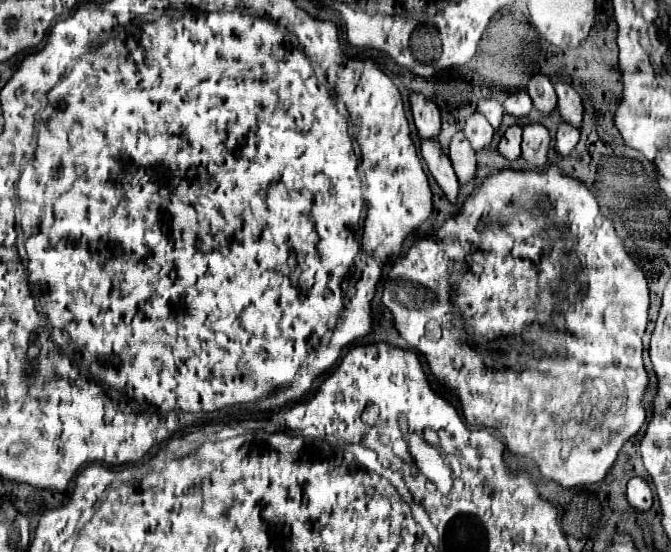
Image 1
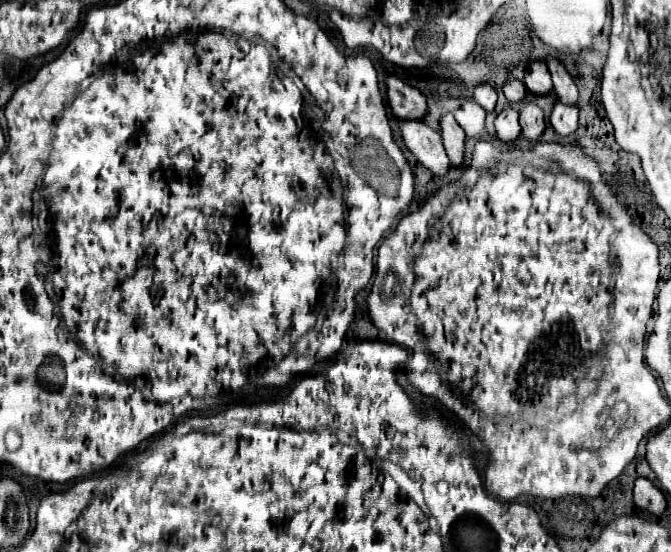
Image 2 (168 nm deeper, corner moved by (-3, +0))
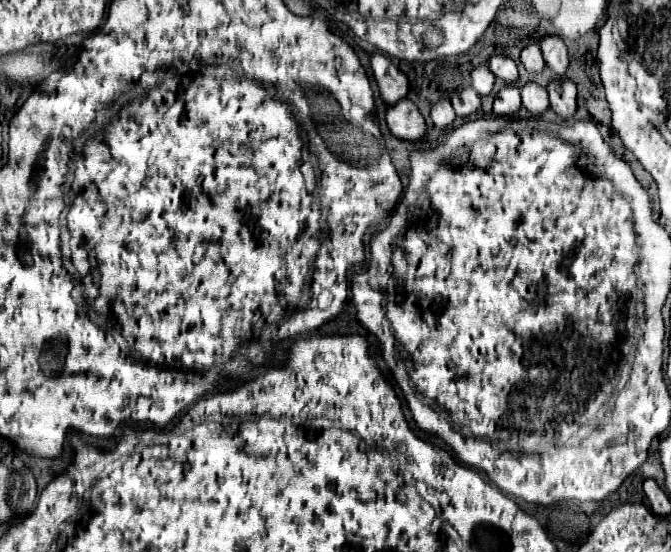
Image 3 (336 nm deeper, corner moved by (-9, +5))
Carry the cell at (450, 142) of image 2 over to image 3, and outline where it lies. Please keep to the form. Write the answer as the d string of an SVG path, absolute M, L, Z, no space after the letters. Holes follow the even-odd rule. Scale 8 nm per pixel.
M441 97L433 107L431 107L431 121L445 129L455 121L455 111L451 109L451 101L447 97Z

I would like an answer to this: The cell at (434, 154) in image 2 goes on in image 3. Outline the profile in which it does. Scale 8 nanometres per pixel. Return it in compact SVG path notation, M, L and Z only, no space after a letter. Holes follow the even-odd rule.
M403 99L403 101L397 101L395 105L389 105L385 111L385 121L387 121L389 131L395 137L407 139L407 141L421 139L427 129L419 109L409 99Z

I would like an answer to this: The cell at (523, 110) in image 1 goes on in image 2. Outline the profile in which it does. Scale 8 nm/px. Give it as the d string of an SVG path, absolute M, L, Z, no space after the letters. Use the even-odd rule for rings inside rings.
M513 78L505 80L503 92L505 92L505 98L507 98L511 104L523 102L523 100L527 98L527 88L525 88L525 84L519 82L519 80L513 80Z

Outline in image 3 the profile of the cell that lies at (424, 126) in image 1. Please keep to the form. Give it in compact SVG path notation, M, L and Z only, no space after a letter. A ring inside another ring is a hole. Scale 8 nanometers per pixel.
M375 53L369 57L369 65L375 77L375 83L379 87L379 93L385 103L393 105L393 101L399 101L407 97L409 93L409 81L407 77L391 63L391 59Z

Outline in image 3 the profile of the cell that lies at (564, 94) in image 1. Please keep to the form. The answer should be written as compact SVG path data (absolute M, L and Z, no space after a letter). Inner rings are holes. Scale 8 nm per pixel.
M543 35L539 39L539 45L541 45L541 53L543 53L547 67L559 75L565 75L569 57L567 57L567 47L565 47L563 39L559 35Z

